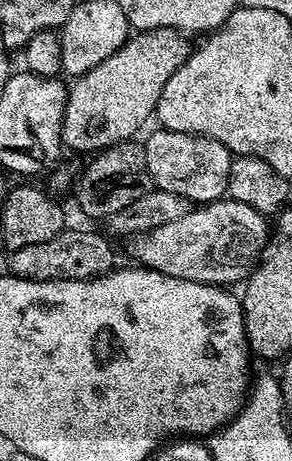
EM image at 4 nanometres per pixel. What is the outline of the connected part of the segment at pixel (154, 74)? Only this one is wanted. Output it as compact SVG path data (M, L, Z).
M158 28L152 32L135 32L105 62L93 66L85 74L74 77L70 81L63 115L63 143L75 152L94 154L114 144L128 143L143 128L147 119L155 116L155 107L161 98L161 90L165 90L165 82L173 78L173 74L191 55L192 45L187 45L188 37L174 28Z

